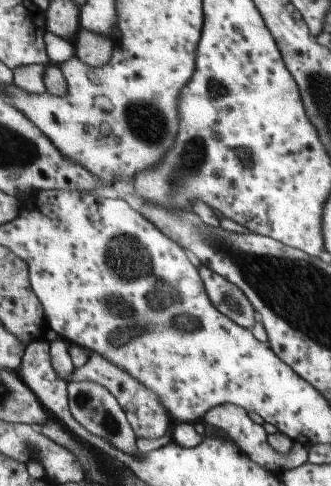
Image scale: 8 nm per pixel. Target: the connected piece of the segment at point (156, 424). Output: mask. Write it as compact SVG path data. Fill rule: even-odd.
M89 350L89 361L87 361L81 369L75 370L75 373L71 375L71 380L97 381L97 383L101 383L103 387L107 387L107 389L117 397L117 401L121 403L121 407L125 409L127 419L129 419L133 431L137 433L137 437L159 439L159 437L163 437L167 431L173 430L174 428L167 409L165 409L161 401L157 399L157 395L153 395L153 393L147 389L147 386L143 385L138 379L135 379L133 375L129 375L127 371L123 371L121 367L117 367L115 363L111 363L111 361L105 359L105 357L98 353Z

